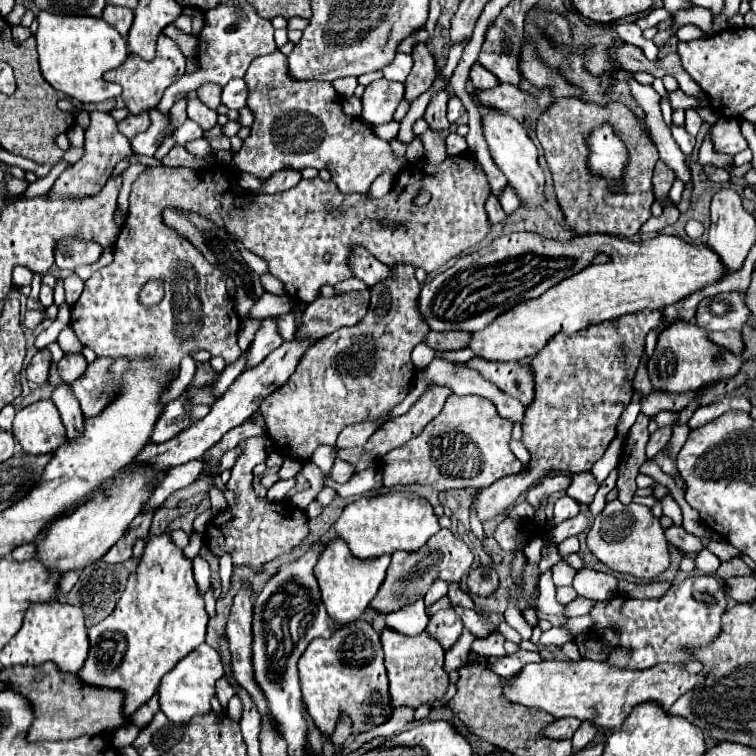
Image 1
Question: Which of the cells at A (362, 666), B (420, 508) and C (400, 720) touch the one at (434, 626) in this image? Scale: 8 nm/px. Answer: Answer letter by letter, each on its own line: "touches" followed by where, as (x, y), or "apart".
A: apart
B: apart
C: apart

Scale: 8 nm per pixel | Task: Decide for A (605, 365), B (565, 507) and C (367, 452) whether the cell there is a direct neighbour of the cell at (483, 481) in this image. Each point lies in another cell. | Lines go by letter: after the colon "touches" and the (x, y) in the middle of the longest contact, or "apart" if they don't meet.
A: touches (502, 477)
B: apart
C: touches (419, 433)

